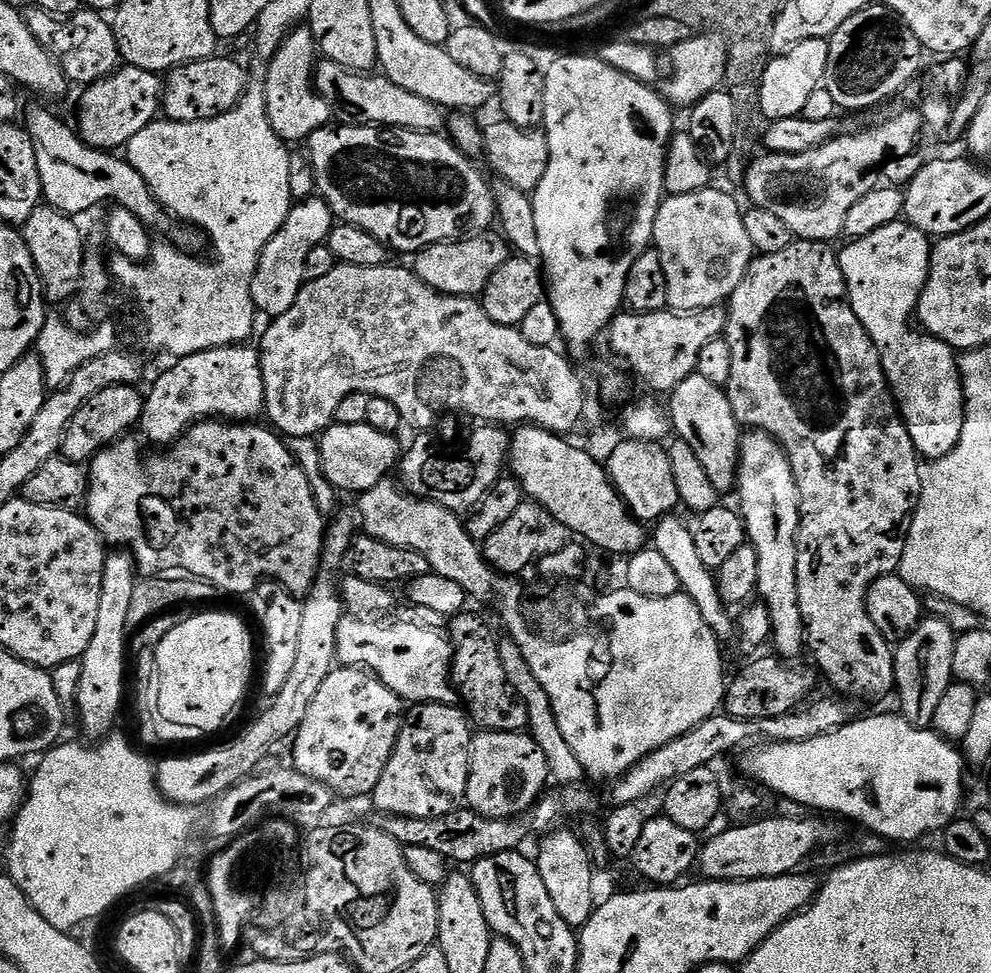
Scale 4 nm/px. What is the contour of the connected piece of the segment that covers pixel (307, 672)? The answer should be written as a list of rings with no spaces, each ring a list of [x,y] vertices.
[[[337,511],[327,521],[324,533],[324,549],[320,555],[320,571],[316,573],[316,580],[312,584],[312,589],[302,600],[302,622],[298,633],[298,650],[294,657],[294,666],[290,670],[290,675],[287,676],[285,684],[282,685],[282,690],[278,690],[278,694],[270,697],[267,701],[268,705],[261,710],[260,717],[249,728],[242,729],[233,740],[228,740],[225,744],[216,744],[213,748],[206,749],[205,752],[196,752],[193,756],[172,756],[169,760],[162,761],[161,764],[157,763],[154,768],[156,784],[167,800],[181,806],[197,806],[196,804],[204,803],[207,805],[209,802],[215,801],[217,796],[224,795],[236,784],[240,784],[253,775],[263,765],[260,763],[267,758],[268,751],[275,744],[282,743],[284,739],[287,741],[289,738],[295,737],[302,718],[306,716],[306,710],[309,709],[310,702],[314,700],[314,694],[318,694],[322,682],[326,682],[326,678],[331,674],[334,665],[337,663],[336,631],[338,630],[338,622],[346,614],[346,605],[342,599],[342,588],[338,583],[338,576],[336,580],[336,571],[343,564],[345,567],[352,551],[352,542],[357,535],[358,516],[355,511]]]

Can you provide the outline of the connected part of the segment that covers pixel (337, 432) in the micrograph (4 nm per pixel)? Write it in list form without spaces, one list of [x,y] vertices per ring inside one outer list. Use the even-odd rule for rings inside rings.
[[[335,422],[329,424],[327,430],[320,433],[318,443],[322,454],[322,468],[326,478],[341,493],[359,494],[368,492],[378,482],[389,479],[388,472],[397,467],[402,456],[402,444],[390,432],[374,430],[369,424],[346,426]]]

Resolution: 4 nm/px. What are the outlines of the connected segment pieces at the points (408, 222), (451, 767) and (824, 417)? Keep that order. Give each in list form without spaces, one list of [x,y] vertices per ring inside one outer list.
[[[329,126],[319,128],[314,135],[308,137],[306,141],[306,155],[312,161],[314,178],[316,179],[316,192],[319,199],[328,203],[333,217],[337,221],[353,224],[354,227],[360,227],[367,234],[372,234],[374,238],[388,246],[393,253],[409,252],[415,254],[422,249],[428,248],[432,244],[442,244],[449,240],[459,240],[467,238],[473,234],[484,234],[489,231],[488,228],[498,216],[496,206],[496,197],[494,195],[493,185],[484,181],[484,176],[475,168],[473,161],[465,156],[447,135],[437,134],[435,132],[416,132],[412,128],[386,128],[383,126]]]
[[[450,704],[415,705],[405,715],[390,762],[386,770],[382,770],[382,778],[372,791],[370,800],[376,803],[375,811],[406,818],[438,818],[461,807],[468,794],[468,756],[472,752],[473,735],[473,725],[459,707]]]
[[[793,239],[786,250],[778,250],[778,254],[769,256],[757,255],[752,265],[746,270],[742,282],[738,282],[738,290],[726,301],[728,325],[724,327],[723,339],[730,346],[730,382],[726,386],[730,406],[734,410],[734,418],[745,429],[769,432],[788,456],[792,473],[796,476],[796,485],[800,491],[800,529],[796,535],[796,565],[798,566],[798,606],[802,610],[806,648],[816,655],[815,667],[820,667],[819,675],[832,683],[831,691],[844,698],[857,696],[860,700],[880,700],[883,696],[891,697],[894,692],[894,648],[889,640],[878,634],[878,626],[870,622],[870,614],[866,610],[865,598],[870,586],[879,576],[891,576],[902,562],[904,547],[908,541],[908,531],[912,525],[912,515],[920,501],[920,466],[914,442],[906,430],[904,420],[892,399],[892,391],[888,389],[886,374],[882,370],[882,362],[870,334],[858,322],[858,314],[848,301],[848,287],[842,274],[842,266],[837,249],[828,242],[819,240]]]

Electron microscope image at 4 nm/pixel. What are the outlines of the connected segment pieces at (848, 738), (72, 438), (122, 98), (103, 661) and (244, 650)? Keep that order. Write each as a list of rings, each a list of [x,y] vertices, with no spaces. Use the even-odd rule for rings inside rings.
[[[893,714],[893,716],[864,716],[854,718],[846,726],[842,726],[833,732],[822,734],[818,738],[810,738],[806,742],[782,742],[774,744],[771,742],[756,742],[747,750],[741,751],[740,768],[752,780],[757,780],[764,787],[769,788],[772,792],[777,792],[777,797],[783,799],[792,799],[795,803],[800,803],[808,810],[821,808],[824,812],[833,812],[836,816],[845,816],[848,820],[853,820],[856,824],[861,824],[873,836],[879,836],[887,842],[897,840],[900,846],[908,846],[911,840],[920,840],[927,832],[939,833],[952,820],[957,819],[960,803],[964,800],[964,768],[966,761],[959,747],[953,746],[944,737],[938,733],[926,728],[916,728],[910,722],[906,722],[903,716]]]
[[[115,384],[94,394],[64,429],[64,439],[60,441],[60,452],[64,457],[75,464],[87,465],[106,446],[129,435],[139,425],[140,415],[144,412],[145,393],[140,390],[130,384]]]
[[[121,66],[106,78],[87,85],[81,92],[84,93],[80,96],[80,139],[91,148],[120,150],[127,146],[134,134],[146,130],[146,126],[161,115],[164,81],[150,70]]]
[[[116,550],[112,553],[105,555],[104,557],[104,569],[102,570],[102,599],[100,605],[98,605],[98,623],[94,625],[94,638],[90,638],[90,646],[86,646],[83,656],[80,657],[79,662],[81,664],[81,677],[78,680],[76,699],[74,701],[74,708],[80,711],[80,724],[84,727],[84,732],[88,736],[94,736],[93,738],[103,738],[113,731],[114,726],[112,723],[116,720],[116,715],[120,712],[120,703],[124,700],[124,648],[126,652],[126,645],[130,640],[130,633],[126,630],[126,614],[130,610],[130,597],[134,595],[134,586],[138,579],[138,573],[136,571],[135,564],[132,563],[132,557],[127,551]]]
[[[200,612],[197,616],[189,615],[181,624],[174,626],[162,642],[158,642],[156,650],[158,696],[157,703],[162,704],[162,714],[165,718],[174,718],[181,730],[191,730],[195,737],[212,736],[232,716],[232,711],[244,700],[244,691],[248,688],[248,679],[252,676],[252,636],[248,628],[232,612]]]

